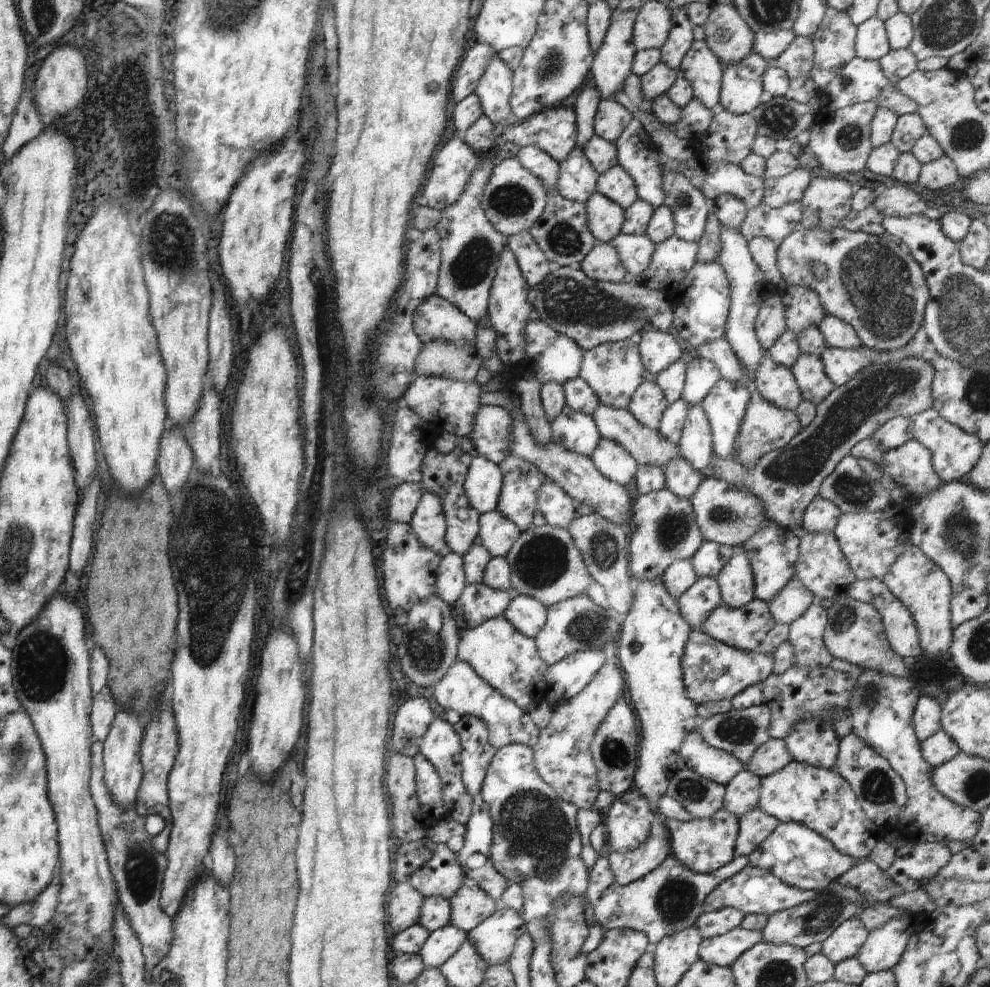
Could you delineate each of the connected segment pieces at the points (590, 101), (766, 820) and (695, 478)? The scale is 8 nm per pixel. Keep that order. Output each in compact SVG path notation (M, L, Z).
M582 86L577 95L578 97L573 109L577 118L576 147L583 150L587 141L595 134L594 117L601 99L601 93L596 86L588 86L586 88Z
M759 808L739 817L739 831L735 840L735 856L749 856L761 842L774 832L781 822Z
M684 457L673 459L664 469L666 487L676 496L688 499L696 492L699 484L704 480Z

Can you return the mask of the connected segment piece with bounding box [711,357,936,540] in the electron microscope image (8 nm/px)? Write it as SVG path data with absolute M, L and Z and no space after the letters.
M909 357L896 362L872 363L857 372L854 378L851 378L846 384L836 387L822 402L817 404L815 417L810 426L800 430L784 448L766 453L753 469L743 467L734 459L720 458L714 453L711 462L711 476L721 478L739 489L750 489L765 506L766 516L800 540L805 535L805 531L801 531L801 527L806 507L819 494L819 488L824 479L832 474L841 460L850 455L854 445L864 439L870 439L874 432L891 418L906 417L910 419L911 416L933 407L933 376L935 373L930 361L917 357Z

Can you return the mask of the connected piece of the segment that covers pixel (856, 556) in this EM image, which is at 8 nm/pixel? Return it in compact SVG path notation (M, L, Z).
M894 502L876 512L841 514L833 535L857 579L881 579L911 543L911 516Z

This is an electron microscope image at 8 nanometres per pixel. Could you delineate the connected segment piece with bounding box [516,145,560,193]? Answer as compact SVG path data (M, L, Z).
M537 146L522 147L516 158L520 164L545 184L548 192L556 192L559 177L559 162Z

